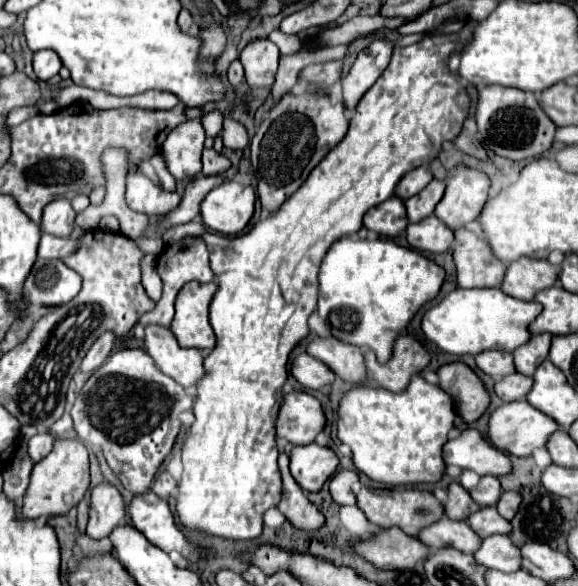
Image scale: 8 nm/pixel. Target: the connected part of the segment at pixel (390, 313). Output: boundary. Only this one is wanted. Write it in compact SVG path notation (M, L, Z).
M353 233L337 240L319 270L317 312L331 334L347 344L369 348L381 364L389 362L395 338L425 302L431 302L445 280L445 270L423 254L391 240L368 240Z

